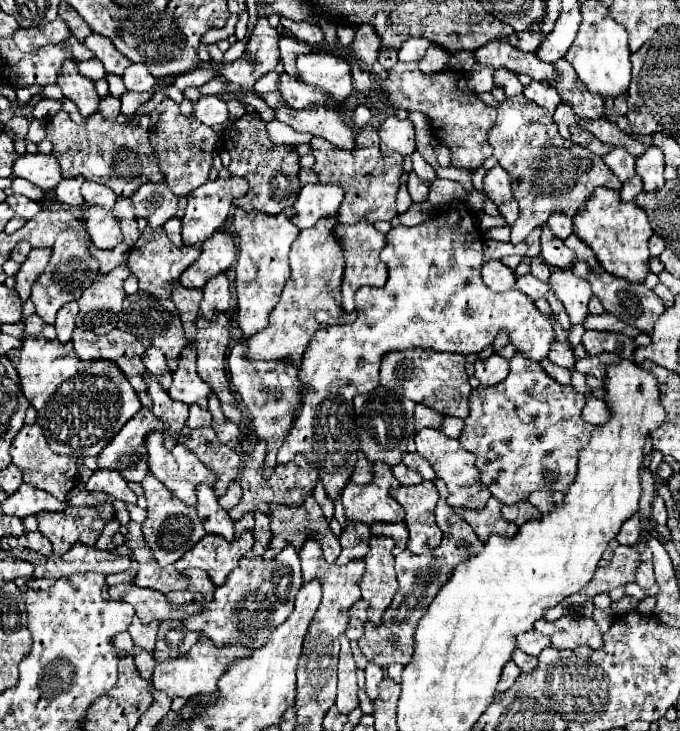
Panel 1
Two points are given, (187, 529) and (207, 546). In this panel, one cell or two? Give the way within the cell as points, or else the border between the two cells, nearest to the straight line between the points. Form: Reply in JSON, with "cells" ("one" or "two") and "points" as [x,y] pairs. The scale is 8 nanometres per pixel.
{"cells":"two","points":[[173,566],[173,564],[176,564],[196,543],[198,543],[198,541],[200,541],[200,539],[202,539],[202,537],[205,537],[207,534]]}

